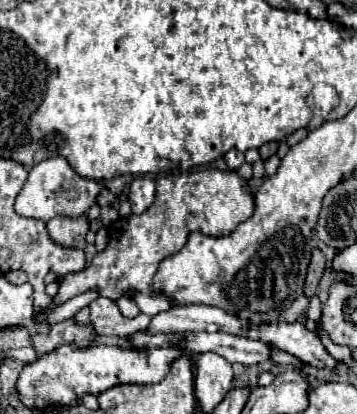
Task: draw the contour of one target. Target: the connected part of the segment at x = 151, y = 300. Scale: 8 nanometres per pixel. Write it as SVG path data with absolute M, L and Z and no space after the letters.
M134 294L132 296L140 308L140 312L148 314L150 318L156 316L158 312L166 312L166 308L174 308L174 300L170 300L170 296L142 296L142 294Z

